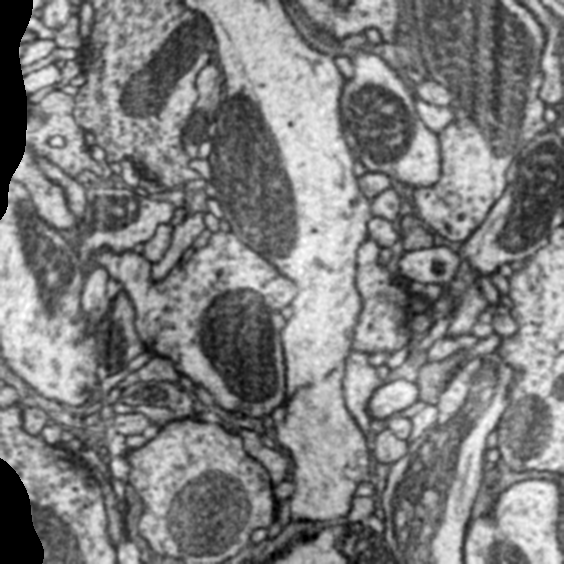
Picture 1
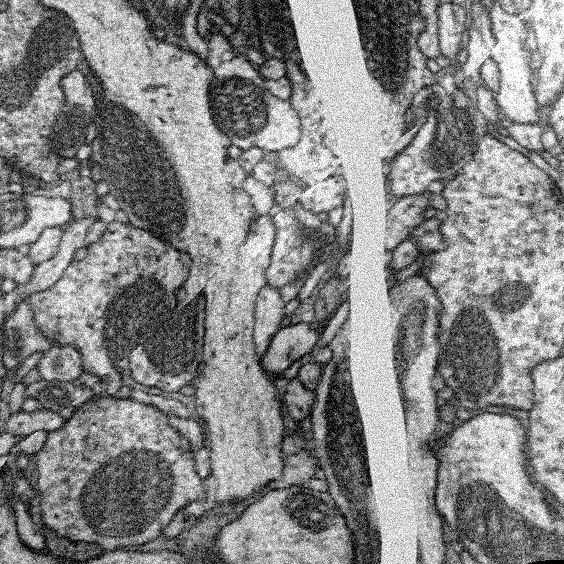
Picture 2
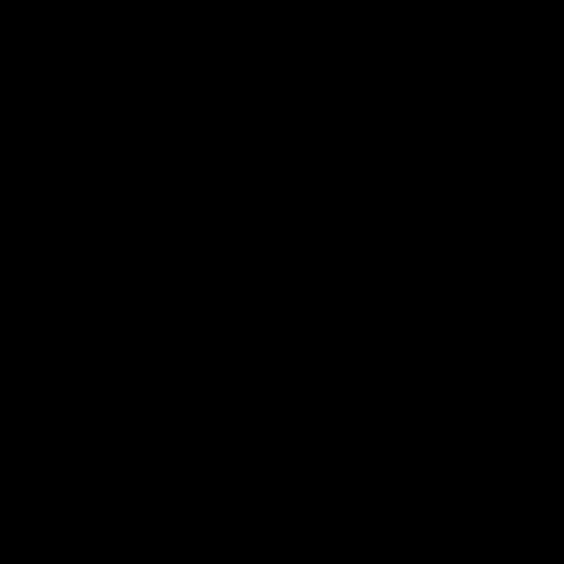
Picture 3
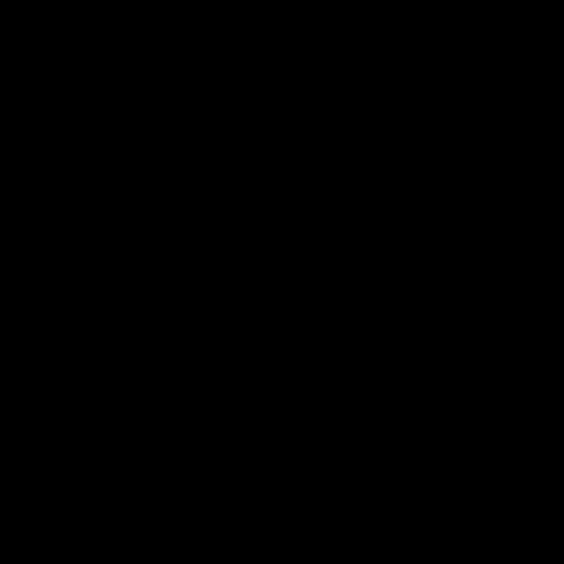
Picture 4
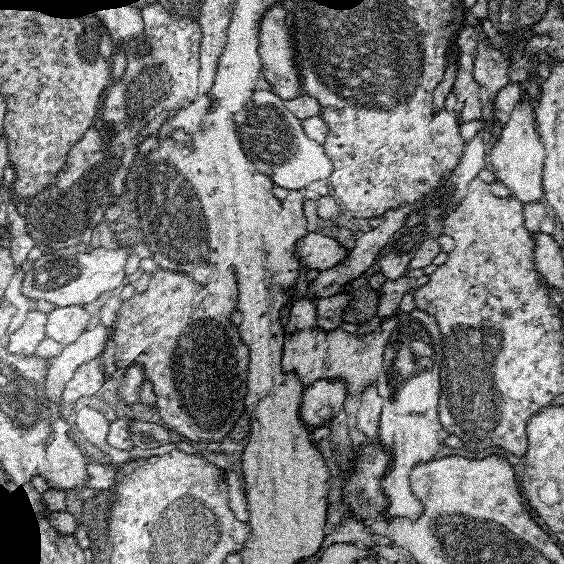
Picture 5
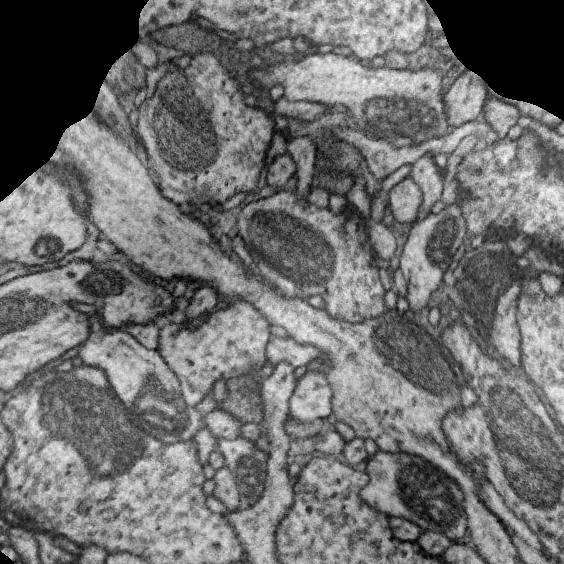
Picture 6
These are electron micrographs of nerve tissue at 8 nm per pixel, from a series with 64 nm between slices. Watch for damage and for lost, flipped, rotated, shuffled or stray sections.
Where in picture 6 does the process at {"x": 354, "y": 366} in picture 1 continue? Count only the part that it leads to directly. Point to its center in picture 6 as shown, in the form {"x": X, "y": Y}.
{"x": 277, "y": 351}

